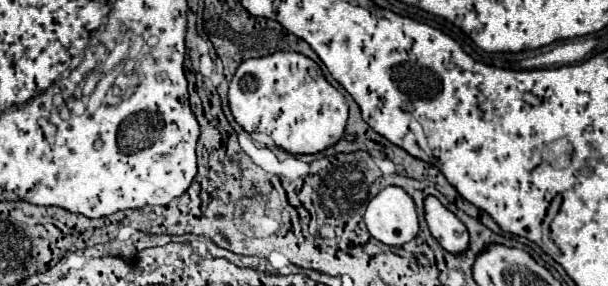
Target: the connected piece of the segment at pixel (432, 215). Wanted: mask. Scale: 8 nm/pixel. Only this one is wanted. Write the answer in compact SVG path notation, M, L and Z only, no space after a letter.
M425 198L425 220L433 238L451 254L463 254L469 248L469 234L461 220L449 212L437 198Z

